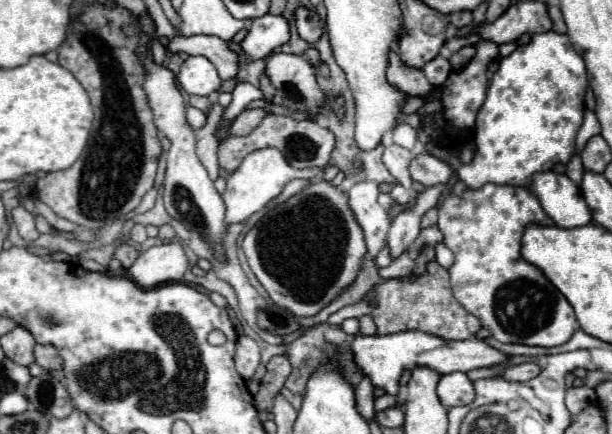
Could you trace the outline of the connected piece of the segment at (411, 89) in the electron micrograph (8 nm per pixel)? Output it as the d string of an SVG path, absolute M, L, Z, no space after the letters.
M395 47L389 51L389 67L385 71L385 77L389 81L389 85L397 87L399 91L415 97L415 95L427 95L433 85L423 77L423 73L419 69L407 69L401 61L399 55L395 51Z

